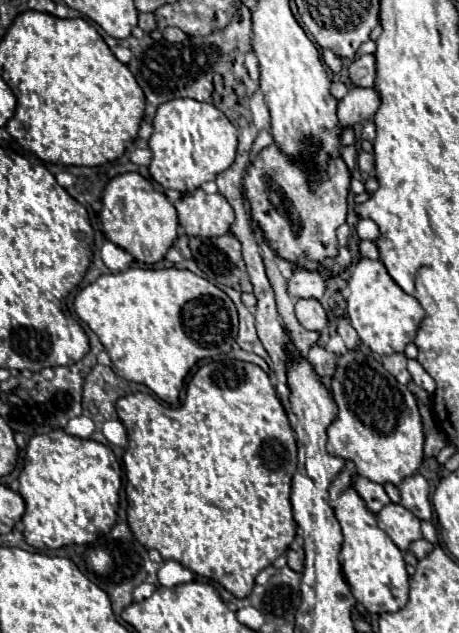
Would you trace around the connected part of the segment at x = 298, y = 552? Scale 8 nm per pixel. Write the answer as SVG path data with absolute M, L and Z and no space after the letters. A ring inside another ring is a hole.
M291 544L291 548L287 550L287 564L289 564L289 568L295 570L295 572L301 572L303 570L303 560L305 560L303 548L297 546L297 544Z

